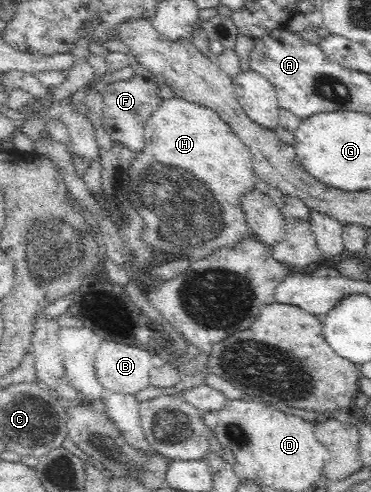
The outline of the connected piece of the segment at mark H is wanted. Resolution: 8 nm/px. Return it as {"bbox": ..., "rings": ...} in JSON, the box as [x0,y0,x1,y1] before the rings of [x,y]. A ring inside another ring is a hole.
{"bbox":[124,97,257,261],"rings":[[[177,97],[170,98],[170,100],[164,100],[156,110],[152,110],[150,118],[148,118],[144,125],[144,136],[144,148],[142,148],[138,156],[132,160],[130,168],[128,168],[128,183],[124,187],[124,196],[132,201],[134,209],[136,209],[136,212],[142,217],[142,221],[144,221],[142,232],[140,232],[142,241],[152,247],[153,250],[156,250],[157,254],[161,256],[163,260],[182,258],[194,261],[196,259],[205,259],[218,249],[231,249],[232,247],[238,246],[238,244],[246,238],[249,232],[240,199],[244,193],[255,189],[254,184],[256,184],[257,179],[251,154],[246,148],[246,145],[212,109]]]}

